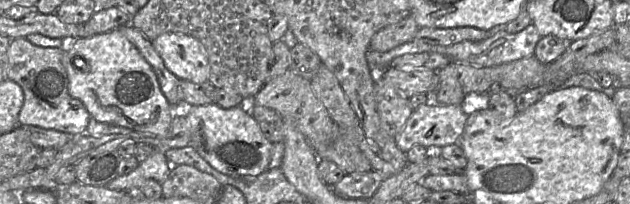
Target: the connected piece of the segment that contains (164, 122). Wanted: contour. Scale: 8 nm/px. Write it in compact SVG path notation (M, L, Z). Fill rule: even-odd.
M119 30L63 40L61 47L64 50L62 64L68 76L69 94L80 100L94 119L157 137L167 135L174 109L170 108L151 65ZM75 57L84 59L83 67L74 65Z

